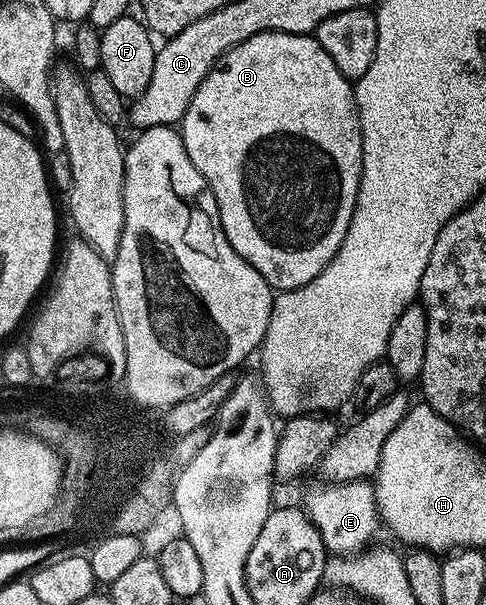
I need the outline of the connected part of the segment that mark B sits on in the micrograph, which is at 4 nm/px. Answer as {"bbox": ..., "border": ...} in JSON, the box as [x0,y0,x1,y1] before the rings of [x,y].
{"bbox":[179,31,363,293],"border":[[[264,31],[255,37],[247,37],[247,41],[235,45],[227,54],[222,55],[207,73],[195,97],[191,97],[191,105],[187,105],[187,113],[181,118],[179,130],[183,145],[187,149],[187,157],[191,157],[195,169],[203,173],[215,197],[219,221],[223,225],[227,241],[231,241],[231,249],[235,249],[235,253],[239,253],[243,261],[250,263],[277,293],[294,291],[295,288],[307,285],[312,279],[319,277],[321,270],[333,260],[335,253],[341,248],[357,204],[363,165],[363,141],[354,84],[345,79],[343,73],[339,73],[339,65],[335,65],[335,61],[327,57],[327,49],[319,45],[317,38],[312,34],[296,35],[282,31]]]}

